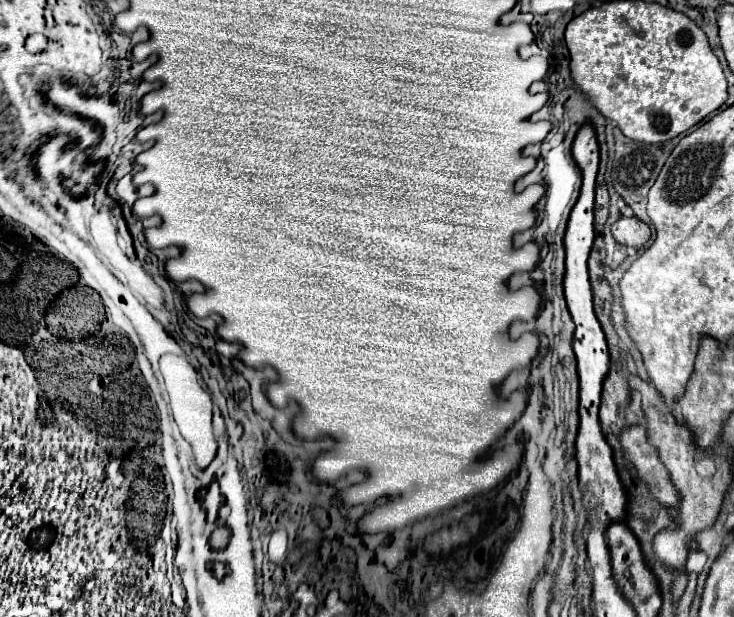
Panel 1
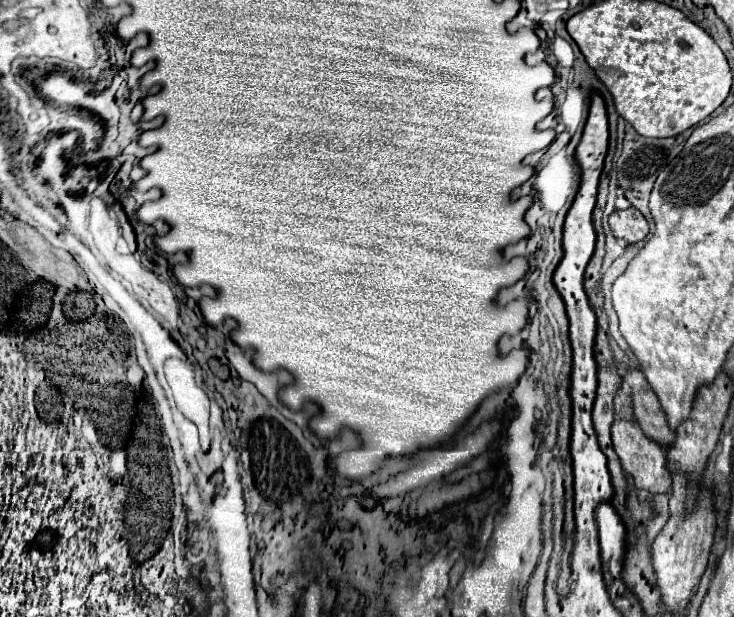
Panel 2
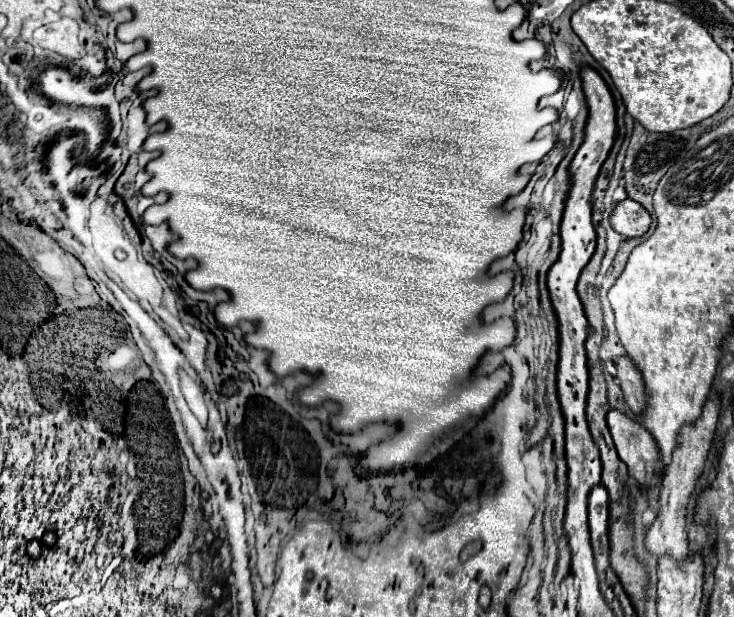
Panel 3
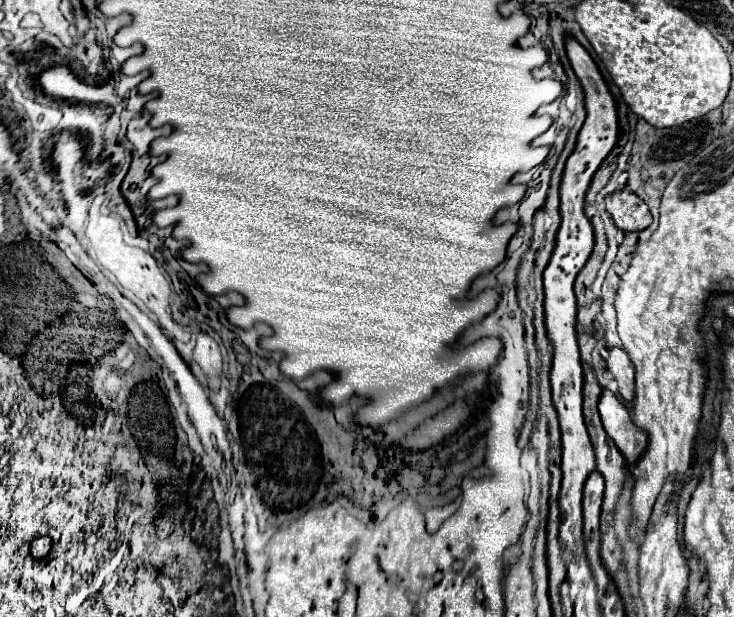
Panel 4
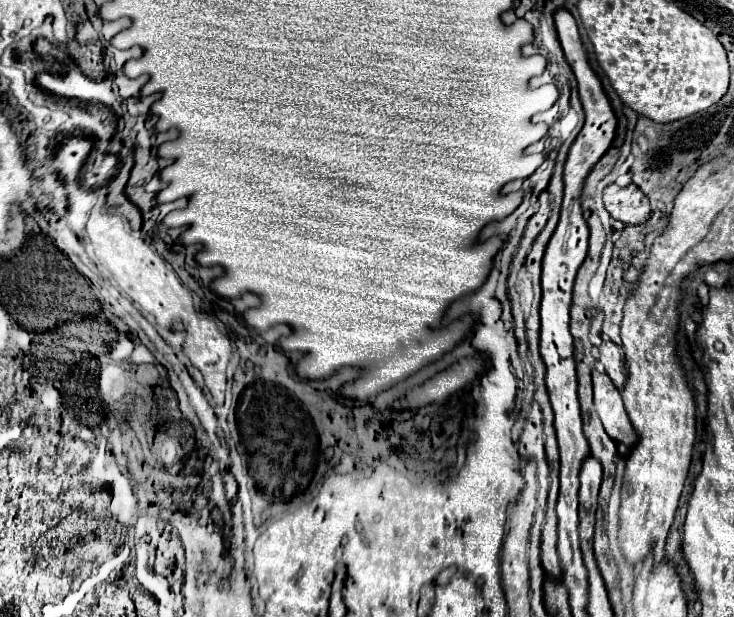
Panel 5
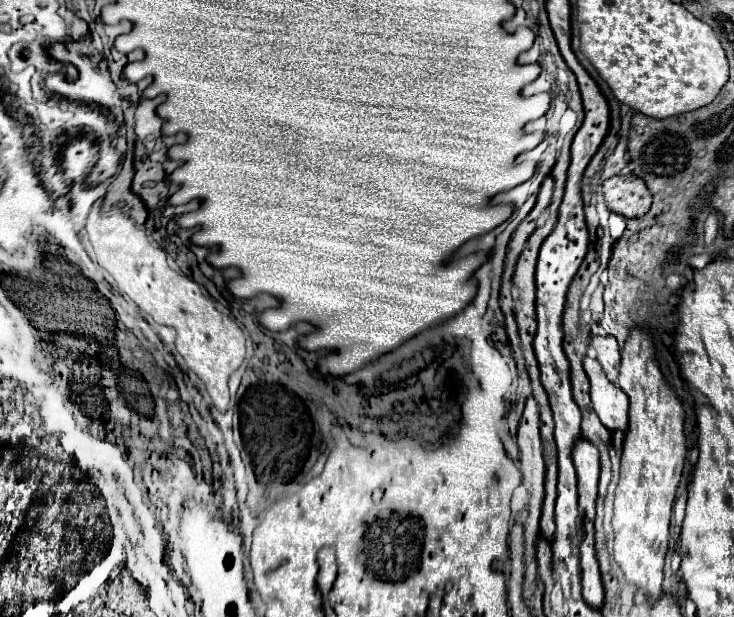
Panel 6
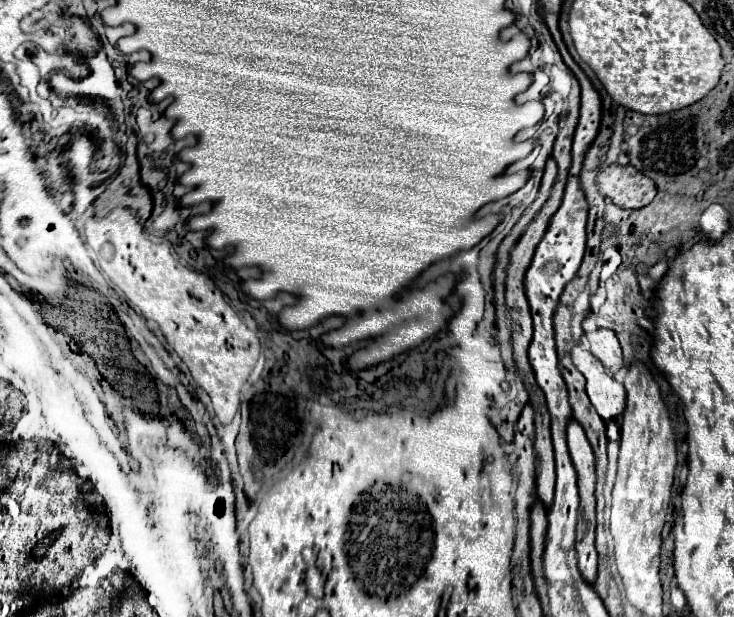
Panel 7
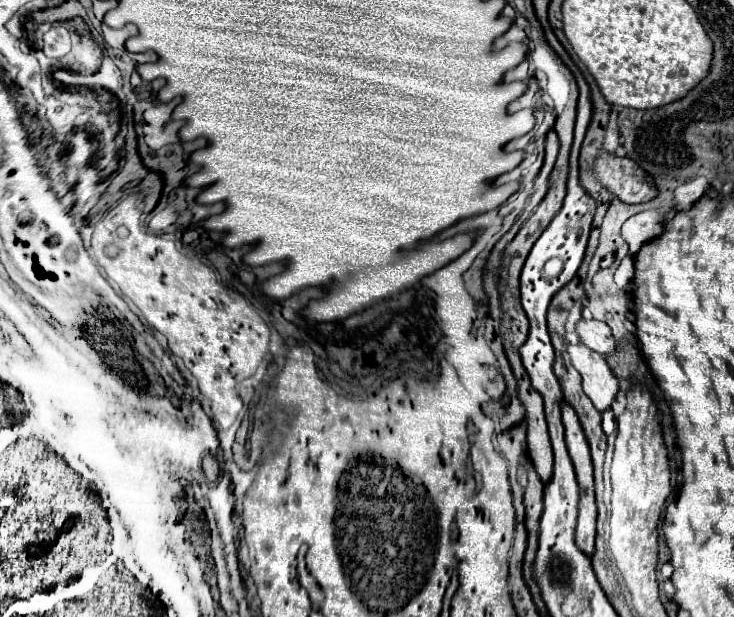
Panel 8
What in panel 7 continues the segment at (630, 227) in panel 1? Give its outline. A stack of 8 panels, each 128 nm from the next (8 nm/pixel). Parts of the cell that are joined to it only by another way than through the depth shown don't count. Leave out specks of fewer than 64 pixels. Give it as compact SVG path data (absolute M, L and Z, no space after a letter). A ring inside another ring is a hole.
M630 164L608 166L598 174L596 182L600 192L620 208L630 208L630 210L644 208L656 196L656 184Z

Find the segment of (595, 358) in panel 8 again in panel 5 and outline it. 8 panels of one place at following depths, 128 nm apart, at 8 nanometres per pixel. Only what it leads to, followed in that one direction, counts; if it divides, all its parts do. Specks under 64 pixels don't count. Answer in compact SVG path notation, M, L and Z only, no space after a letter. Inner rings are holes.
M592 372L594 382L594 406L596 412L604 424L606 434L628 448L632 448L638 442L638 434L632 428L632 422L624 410L620 390L612 384L612 380L606 374Z

